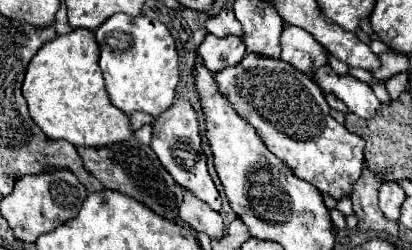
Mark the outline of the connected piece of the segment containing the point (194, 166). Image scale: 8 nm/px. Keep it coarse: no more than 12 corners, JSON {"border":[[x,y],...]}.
{"border":[[177,96],[153,122],[151,150],[177,184],[217,212],[221,196],[199,118]]}

